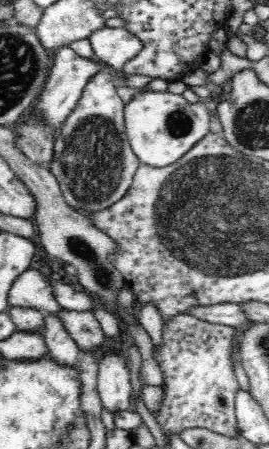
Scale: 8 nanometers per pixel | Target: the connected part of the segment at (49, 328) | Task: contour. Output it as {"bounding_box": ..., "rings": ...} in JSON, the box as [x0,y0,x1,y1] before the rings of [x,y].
{"bounding_box":[44,313,81,365],"rings":[[[45,313],[44,339],[55,361],[62,365],[78,365],[81,356],[79,347],[59,314]]]}

